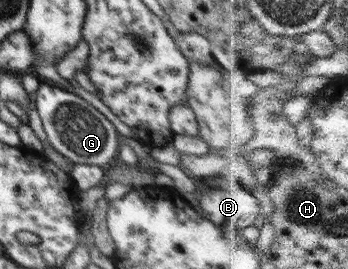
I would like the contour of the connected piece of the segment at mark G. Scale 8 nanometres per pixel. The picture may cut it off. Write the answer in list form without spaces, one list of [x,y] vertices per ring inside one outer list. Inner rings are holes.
[[[40,84],[36,93],[36,107],[42,118],[46,139],[58,154],[73,164],[105,166],[115,163],[122,142],[114,125],[82,97],[69,93],[57,85]]]

